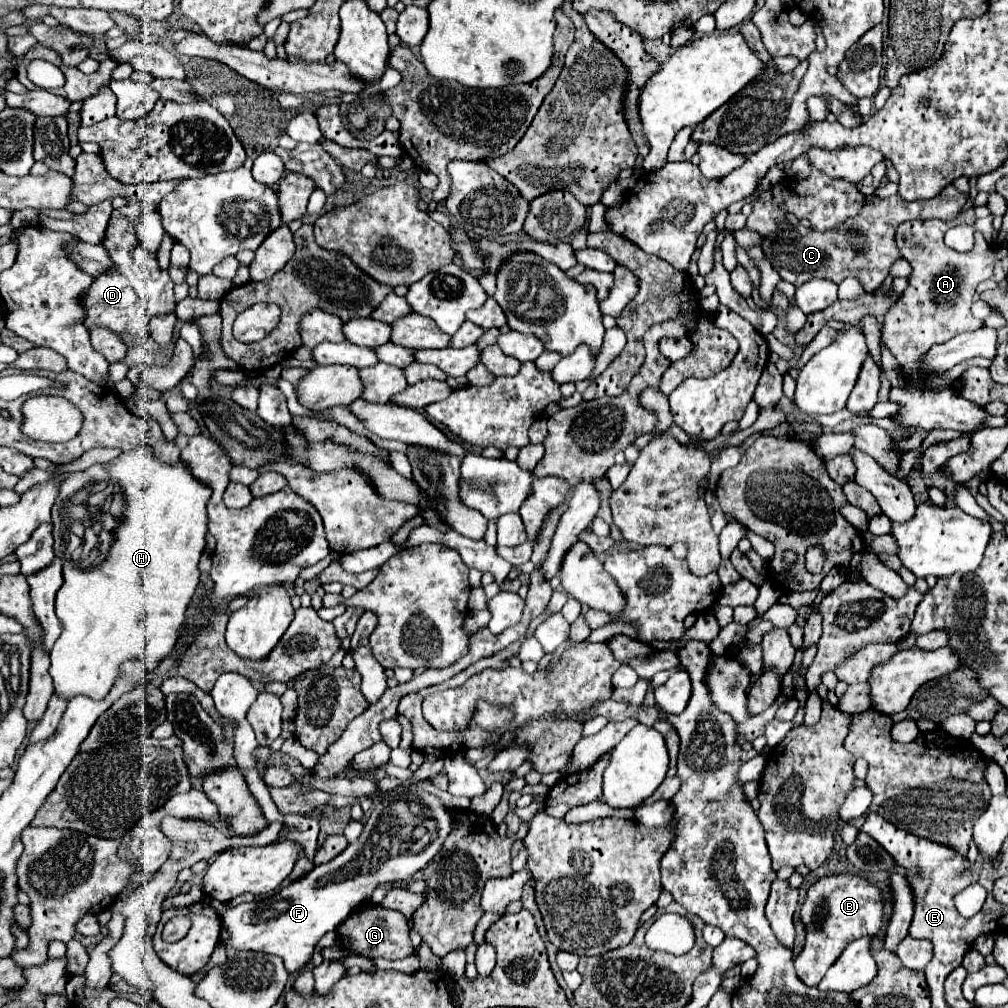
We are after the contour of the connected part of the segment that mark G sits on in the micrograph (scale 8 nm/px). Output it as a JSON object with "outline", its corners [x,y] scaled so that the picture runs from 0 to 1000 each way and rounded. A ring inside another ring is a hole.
{"outline":[[[363,898],[353,904],[353,908],[345,910],[337,920],[337,926],[345,928],[345,932],[339,934],[339,939],[353,943],[361,949],[381,949],[381,951],[401,951],[411,945],[411,939],[405,930],[405,914],[389,902],[381,902],[377,898]]]}

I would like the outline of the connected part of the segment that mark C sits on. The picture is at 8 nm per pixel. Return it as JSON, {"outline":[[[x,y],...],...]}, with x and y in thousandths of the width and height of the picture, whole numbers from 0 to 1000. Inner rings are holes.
{"outline":[[[946,184],[935,188],[935,191],[923,199],[899,201],[891,199],[889,193],[883,197],[865,197],[853,207],[849,215],[845,215],[827,229],[804,229],[802,233],[792,233],[786,227],[776,227],[764,233],[756,233],[756,249],[766,261],[768,269],[772,269],[774,277],[786,281],[788,285],[794,285],[808,275],[823,277],[829,283],[835,281],[839,275],[847,275],[855,281],[859,289],[867,291],[875,285],[887,259],[895,257],[895,251],[887,239],[889,225],[897,219],[915,215],[942,219],[952,211],[956,201],[958,193],[950,191]]]}

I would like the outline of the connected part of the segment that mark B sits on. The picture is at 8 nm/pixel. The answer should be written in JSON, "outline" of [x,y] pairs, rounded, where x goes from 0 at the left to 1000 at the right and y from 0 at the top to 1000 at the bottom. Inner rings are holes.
{"outline":[[[835,866],[815,870],[802,882],[802,890],[794,902],[794,912],[800,918],[800,938],[788,951],[788,961],[798,977],[810,979],[841,936],[871,926],[875,918],[875,888],[869,878],[851,868]]]}

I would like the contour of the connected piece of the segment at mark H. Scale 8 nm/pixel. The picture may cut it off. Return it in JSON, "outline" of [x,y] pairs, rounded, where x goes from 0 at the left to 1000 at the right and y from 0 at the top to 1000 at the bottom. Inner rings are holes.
{"outline":[[[143,441],[137,445],[131,445],[129,449],[117,451],[113,457],[103,461],[91,461],[85,467],[79,469],[60,469],[60,487],[56,493],[56,499],[51,505],[51,518],[53,520],[52,531],[54,534],[54,547],[58,553],[62,553],[63,561],[63,572],[65,578],[56,590],[56,612],[62,618],[62,628],[56,634],[50,654],[50,672],[54,674],[54,689],[62,693],[71,693],[75,689],[85,689],[93,695],[103,693],[109,684],[113,682],[117,670],[121,670],[121,658],[135,654],[143,658],[145,668],[151,668],[157,658],[173,644],[173,638],[179,628],[179,620],[183,618],[183,610],[187,604],[187,598],[196,582],[198,566],[196,557],[200,551],[200,545],[204,541],[204,497],[208,495],[208,485],[204,481],[190,475],[190,469],[185,465],[185,461],[179,457],[177,461],[167,461],[169,469],[177,473],[165,473],[165,461],[159,461],[159,457],[153,457],[153,449],[145,445]],[[113,476],[123,491],[123,507],[121,515],[111,527],[111,539],[107,545],[107,553],[91,561],[89,564],[81,566],[75,563],[75,559],[65,553],[63,545],[63,519],[60,513],[60,505],[63,505],[65,495],[70,494],[77,485],[81,485],[87,479],[93,477]]]}

